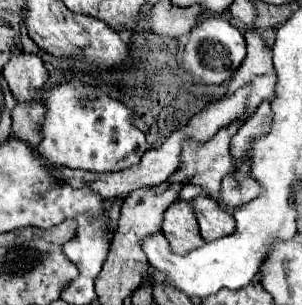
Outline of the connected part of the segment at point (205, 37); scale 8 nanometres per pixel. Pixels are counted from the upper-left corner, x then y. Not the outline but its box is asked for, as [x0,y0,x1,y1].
[184,16,246,84]

